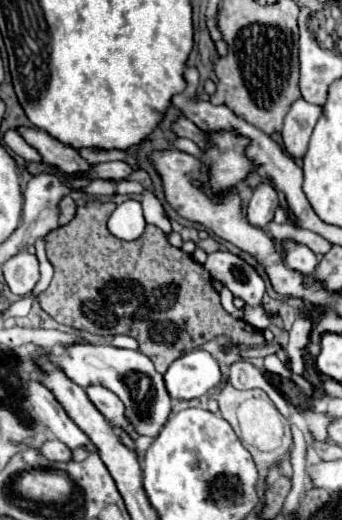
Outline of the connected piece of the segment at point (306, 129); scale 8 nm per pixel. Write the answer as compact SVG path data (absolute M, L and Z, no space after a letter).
M297 98L287 116L283 126L283 146L293 158L301 158L307 152L307 144L315 126L315 120L321 116L321 106L309 104L303 98Z

